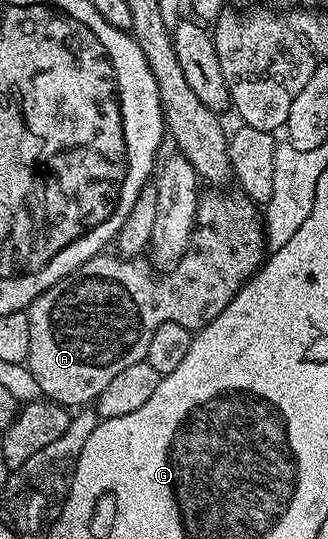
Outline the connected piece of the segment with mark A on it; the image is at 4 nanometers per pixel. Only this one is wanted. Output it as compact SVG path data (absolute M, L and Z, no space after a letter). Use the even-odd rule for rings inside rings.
M209 190L205 192L197 201L196 227L190 235L190 244L186 248L186 252L172 270L166 271L157 277L158 273L148 259L145 258L126 258L120 254L102 254L91 258L87 262L83 262L83 266L79 266L71 274L64 276L59 282L52 284L47 291L39 294L39 298L35 298L33 303L29 305L27 311L29 321L31 322L31 350L27 367L31 370L31 374L35 374L35 382L39 382L39 390L42 397L46 400L53 400L57 404L63 404L70 410L80 409L82 406L89 406L96 401L99 394L103 394L103 390L107 390L107 386L111 382L111 378L116 378L123 370L127 370L127 366L135 366L135 362L145 359L147 354L147 345L151 342L151 334L155 334L155 330L159 326L163 326L163 322L179 322L179 326L190 330L200 330L205 328L212 320L219 318L219 314L223 314L223 310L227 310L227 306L235 298L235 294L241 289L245 281L258 271L262 262L266 259L266 231L263 212L258 205L254 204L250 196L246 196L240 190L232 190L233 192L217 192L221 190Z

